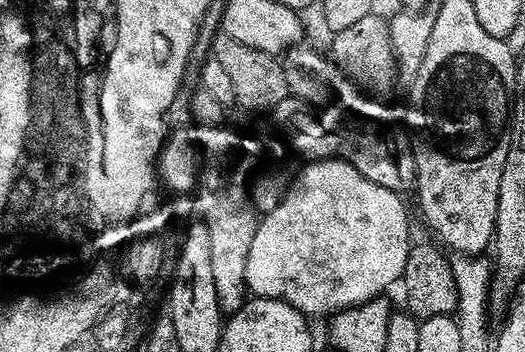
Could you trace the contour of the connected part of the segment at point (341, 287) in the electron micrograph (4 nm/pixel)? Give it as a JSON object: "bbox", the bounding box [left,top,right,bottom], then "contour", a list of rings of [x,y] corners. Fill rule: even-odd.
{"bbox":[245,160,413,319],"contour":[[[312,160],[304,164],[305,167],[292,180],[287,194],[273,207],[273,211],[262,214],[261,220],[256,224],[253,243],[249,247],[249,259],[245,263],[245,279],[247,288],[254,296],[268,297],[269,299],[281,299],[289,303],[296,311],[308,319],[314,317],[330,318],[332,315],[341,312],[343,309],[354,309],[357,305],[363,305],[373,298],[386,294],[391,284],[398,282],[405,271],[405,259],[409,255],[413,244],[411,238],[411,225],[407,222],[407,209],[403,206],[404,199],[398,192],[389,190],[388,187],[378,186],[361,175],[356,167],[348,162],[340,160]]]}

